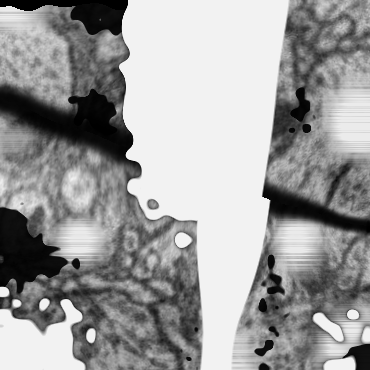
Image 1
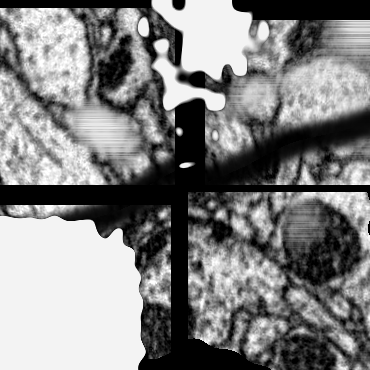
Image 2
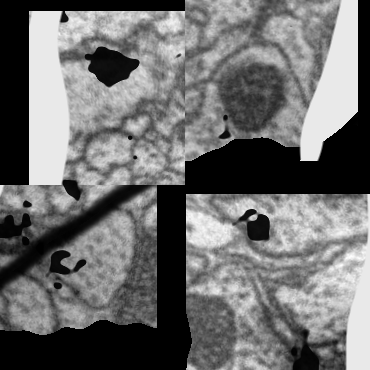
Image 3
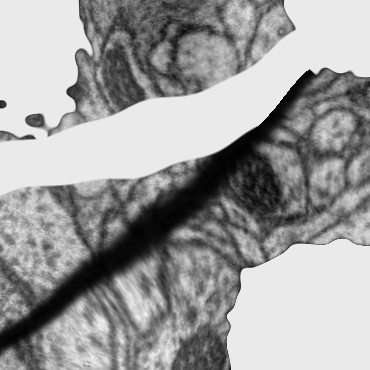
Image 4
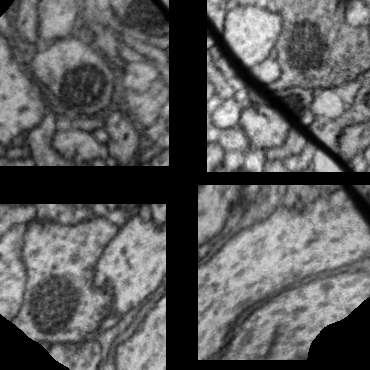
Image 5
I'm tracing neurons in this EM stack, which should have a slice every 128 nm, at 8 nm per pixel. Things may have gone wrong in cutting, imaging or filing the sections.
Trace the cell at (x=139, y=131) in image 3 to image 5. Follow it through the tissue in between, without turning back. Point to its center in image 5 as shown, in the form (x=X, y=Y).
(x=253, y=164)

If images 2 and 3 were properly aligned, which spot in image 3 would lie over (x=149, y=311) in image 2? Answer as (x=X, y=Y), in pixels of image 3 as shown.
(x=226, y=327)

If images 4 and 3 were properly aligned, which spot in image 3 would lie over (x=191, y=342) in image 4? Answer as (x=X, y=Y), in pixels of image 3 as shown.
(x=231, y=334)

